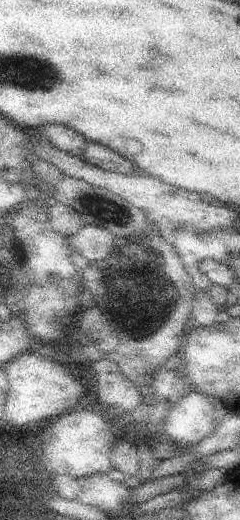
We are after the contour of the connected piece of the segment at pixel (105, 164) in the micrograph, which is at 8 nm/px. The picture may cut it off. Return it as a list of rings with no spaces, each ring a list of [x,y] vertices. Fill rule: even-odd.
[[[88,140],[83,159],[89,164],[98,166],[103,170],[112,173],[130,175],[131,173],[138,171],[137,166],[135,166],[128,158],[125,158],[118,152],[115,152],[102,144],[93,142],[92,140]]]

